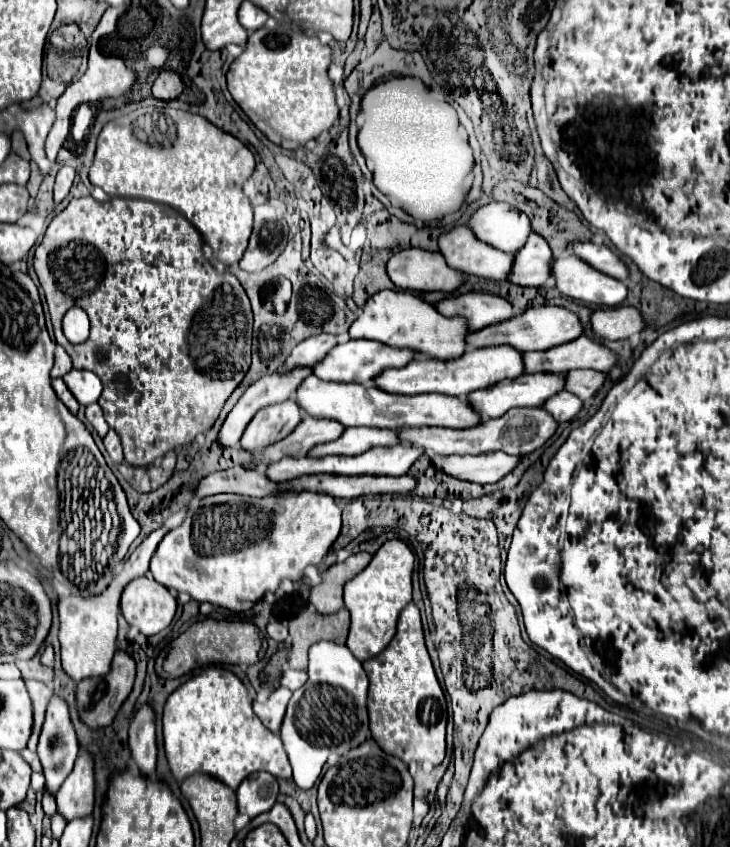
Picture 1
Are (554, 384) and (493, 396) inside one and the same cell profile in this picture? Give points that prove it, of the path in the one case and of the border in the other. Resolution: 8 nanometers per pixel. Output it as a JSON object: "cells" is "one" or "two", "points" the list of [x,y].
{"cells":"one","points":[[523,389]]}

